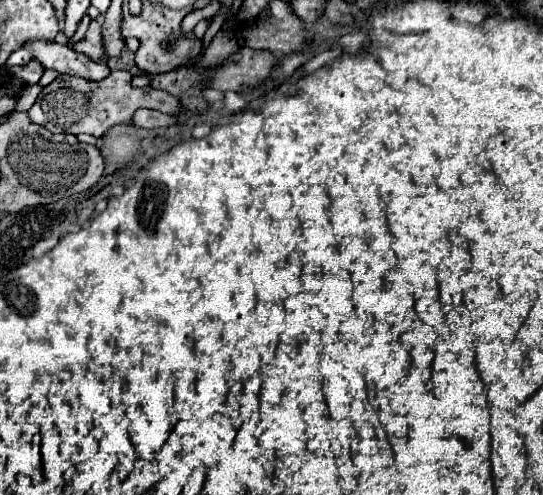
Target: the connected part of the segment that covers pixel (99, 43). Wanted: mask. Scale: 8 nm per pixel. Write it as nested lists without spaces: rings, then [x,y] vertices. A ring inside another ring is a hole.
[[[91,20],[91,26],[89,26],[85,38],[81,42],[73,44],[71,48],[91,56],[91,60],[107,62],[107,54],[105,54],[105,48],[103,48],[103,36],[101,36],[101,24],[97,20]]]

